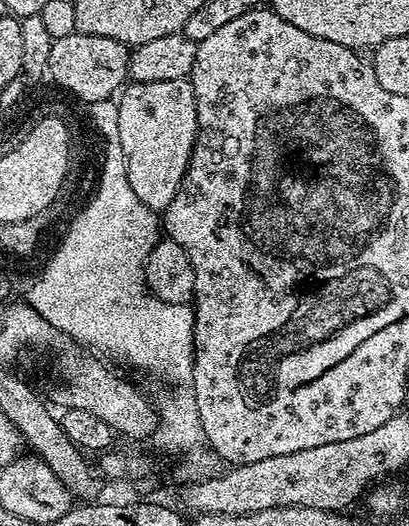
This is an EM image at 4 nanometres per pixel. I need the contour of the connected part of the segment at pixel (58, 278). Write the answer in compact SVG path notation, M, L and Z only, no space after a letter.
M105 99L104 107L94 107L94 119L110 137L100 163L96 193L69 225L41 277L31 285L26 302L61 334L81 346L107 350L140 371L158 375L170 385L189 388L194 377L194 310L190 305L162 302L146 290L144 265L161 238L162 225L157 212L140 201L128 179L120 145L117 102Z

